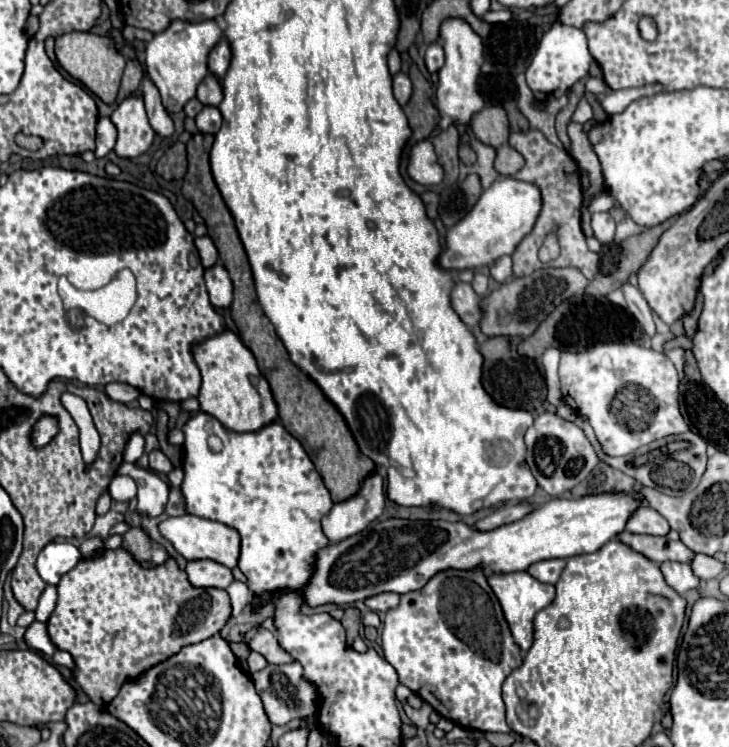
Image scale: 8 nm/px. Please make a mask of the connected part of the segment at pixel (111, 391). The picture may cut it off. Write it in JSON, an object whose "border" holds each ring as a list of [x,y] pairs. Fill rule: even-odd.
{"border":[[[111,382],[105,386],[105,394],[115,400],[115,402],[121,402],[121,404],[129,404],[133,400],[137,400],[137,396],[141,394],[137,388],[129,386],[129,384],[119,384],[119,382]]]}

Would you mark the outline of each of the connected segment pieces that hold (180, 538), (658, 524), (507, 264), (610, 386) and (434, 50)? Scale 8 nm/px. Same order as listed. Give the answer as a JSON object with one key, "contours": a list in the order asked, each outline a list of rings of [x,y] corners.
{"contours":[[[[179,516],[179,518],[167,518],[165,522],[159,524],[161,534],[175,546],[175,550],[185,556],[187,560],[201,560],[201,558],[209,558],[215,560],[227,568],[235,568],[237,566],[237,558],[241,554],[241,538],[237,534],[237,530],[233,530],[231,526],[225,526],[221,522],[215,520],[205,520],[199,516]]],[[[639,506],[625,524],[627,532],[633,534],[653,534],[653,536],[665,536],[669,532],[667,520],[649,506]]],[[[503,256],[497,262],[493,262],[491,264],[491,276],[497,282],[505,282],[511,276],[511,258],[509,256]]],[[[613,342],[585,352],[563,352],[559,378],[565,404],[589,420],[603,450],[611,456],[625,456],[653,440],[689,430],[679,412],[677,370],[663,352]]],[[[439,42],[435,44],[429,44],[427,52],[425,52],[425,66],[429,72],[439,72],[441,66],[443,66],[445,58],[443,58],[443,48]]]]}

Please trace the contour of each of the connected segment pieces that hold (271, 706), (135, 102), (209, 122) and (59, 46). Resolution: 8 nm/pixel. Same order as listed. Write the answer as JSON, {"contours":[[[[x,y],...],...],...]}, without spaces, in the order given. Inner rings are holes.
{"contours":[[[[291,662],[291,664],[283,664],[283,666],[269,664],[261,672],[251,674],[251,678],[255,682],[257,694],[263,700],[263,706],[265,706],[265,712],[267,712],[271,724],[285,726],[293,720],[301,720],[301,718],[307,718],[307,716],[317,712],[317,702],[319,702],[317,686],[313,686],[313,682],[309,682],[301,674],[301,664],[299,662]]],[[[137,96],[125,98],[111,114],[111,120],[119,132],[115,144],[115,154],[119,158],[135,158],[151,146],[155,132],[147,120],[141,98]]],[[[205,106],[205,108],[201,110],[201,114],[197,114],[195,122],[197,122],[197,128],[199,128],[199,132],[215,134],[215,132],[221,128],[221,122],[223,122],[223,118],[221,118],[221,112],[219,112],[219,108],[215,108],[215,106]]],[[[69,32],[55,38],[55,56],[59,66],[75,80],[85,84],[105,104],[113,104],[121,84],[125,58],[113,48],[113,40],[107,36],[95,36],[91,32]]]]}

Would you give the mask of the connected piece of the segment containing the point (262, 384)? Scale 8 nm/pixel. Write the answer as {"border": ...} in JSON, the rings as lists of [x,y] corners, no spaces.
{"border":[[[231,330],[213,336],[193,348],[195,362],[201,370],[203,384],[197,396],[199,410],[215,416],[225,428],[233,432],[259,432],[261,428],[279,420],[277,404],[273,402],[271,388],[257,368],[257,362],[247,346]]]}

